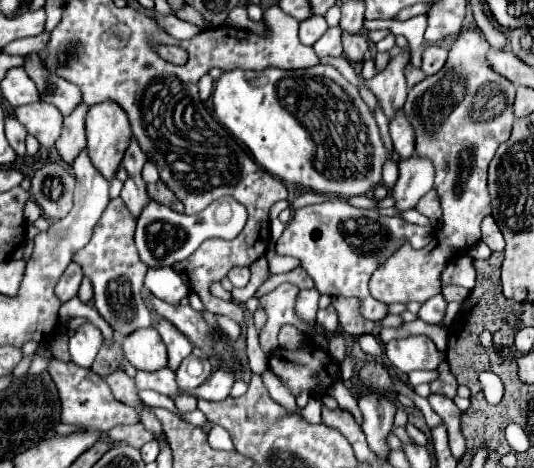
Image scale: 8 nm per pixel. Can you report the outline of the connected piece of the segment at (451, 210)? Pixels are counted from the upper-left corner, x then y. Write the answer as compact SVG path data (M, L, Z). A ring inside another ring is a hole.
M462 31L448 51L448 61L444 63L444 69L440 69L440 73L432 77L426 77L424 81L420 81L408 91L404 113L408 115L412 127L416 129L416 153L420 153L420 157L428 157L434 161L436 167L434 189L440 197L444 225L440 225L440 229L434 231L432 241L424 249L412 251L411 246L405 243L384 265L380 265L374 271L370 279L370 295L386 305L410 303L410 301L424 303L430 297L438 295L442 287L440 275L446 269L448 261L452 261L452 257L468 251L474 243L480 241L480 223L486 215L490 215L490 195L486 189L488 163L492 161L498 145L510 137L512 121L514 121L512 105L516 95L516 85L490 69L486 61L488 49L490 49L488 41L478 31ZM438 109L448 109L442 113L440 123L438 123Z

